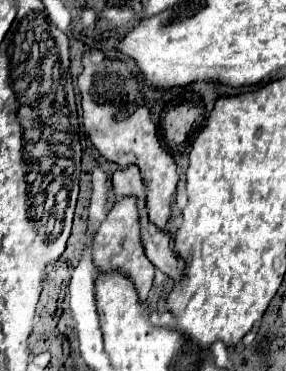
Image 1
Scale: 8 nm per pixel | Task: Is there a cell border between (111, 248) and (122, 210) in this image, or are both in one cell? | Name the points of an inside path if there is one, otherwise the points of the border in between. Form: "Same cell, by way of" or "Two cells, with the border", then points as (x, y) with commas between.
Same cell, by way of (126, 230)

